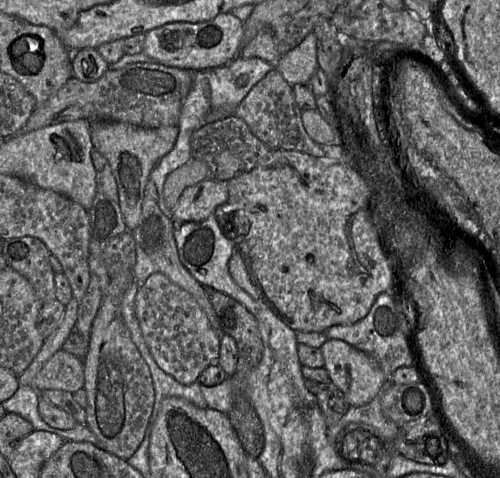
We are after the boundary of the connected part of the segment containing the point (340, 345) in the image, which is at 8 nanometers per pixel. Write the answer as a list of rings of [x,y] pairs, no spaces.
[[[327,339],[320,349],[324,358],[324,368],[328,372],[330,381],[343,392],[350,406],[363,406],[369,403],[386,381],[379,363],[373,356],[343,340]]]

